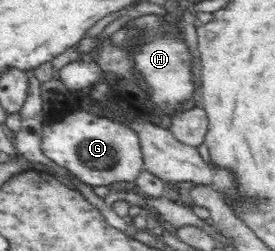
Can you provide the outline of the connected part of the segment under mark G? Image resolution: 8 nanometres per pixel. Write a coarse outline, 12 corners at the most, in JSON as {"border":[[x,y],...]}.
{"border":[[74,112],[40,149],[90,186],[134,183],[141,140],[124,124]]}

